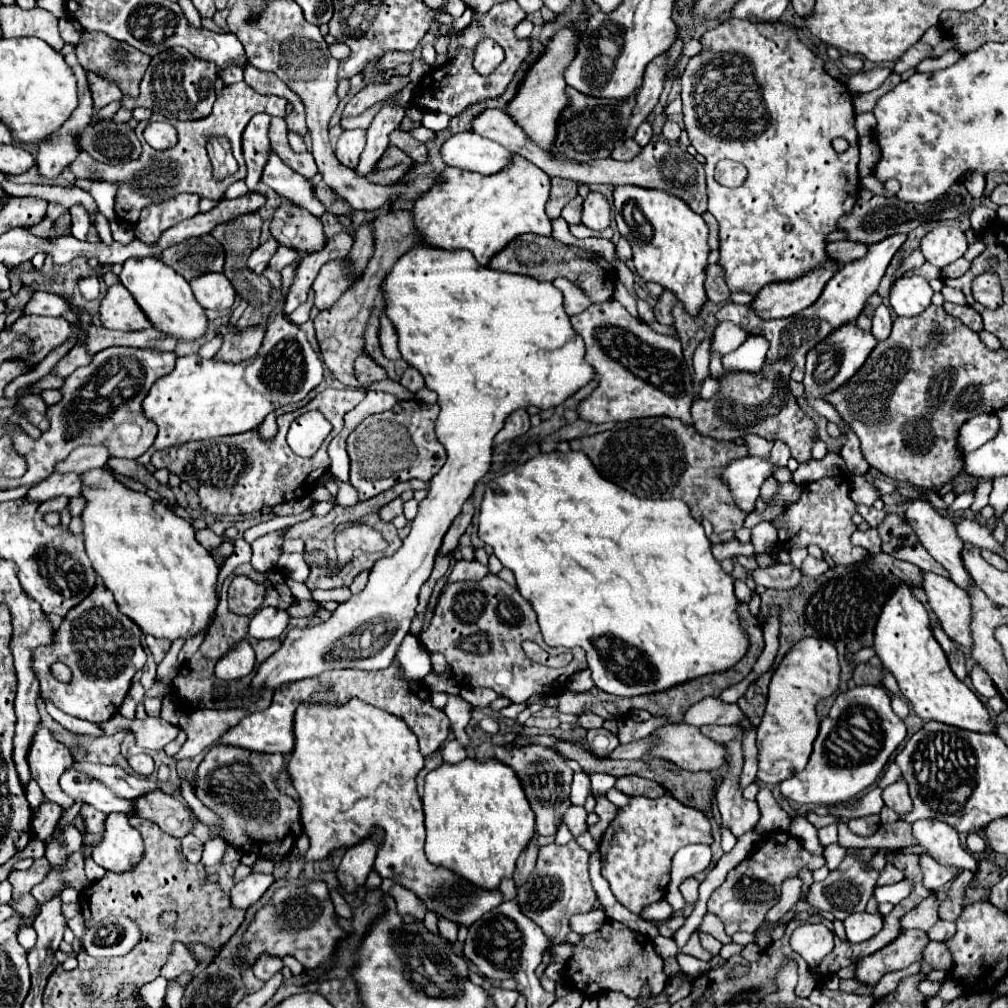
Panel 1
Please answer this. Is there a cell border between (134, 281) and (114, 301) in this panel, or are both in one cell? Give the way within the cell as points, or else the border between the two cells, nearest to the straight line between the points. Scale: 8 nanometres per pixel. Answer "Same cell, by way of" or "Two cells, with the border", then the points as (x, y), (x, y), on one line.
Two cells, with the border (120, 282), (136, 300), (137, 306), (141, 307), (141, 310), (146, 314), (150, 322)

